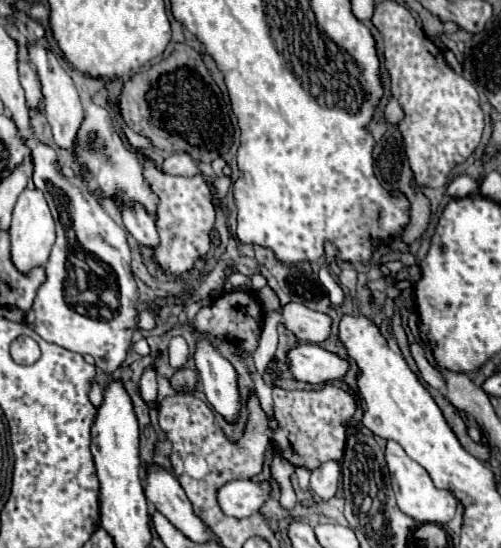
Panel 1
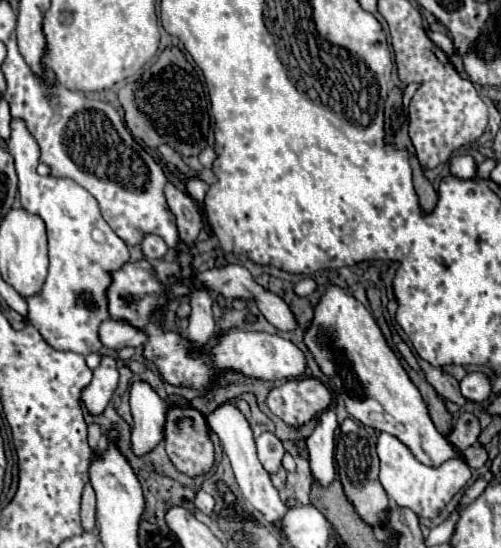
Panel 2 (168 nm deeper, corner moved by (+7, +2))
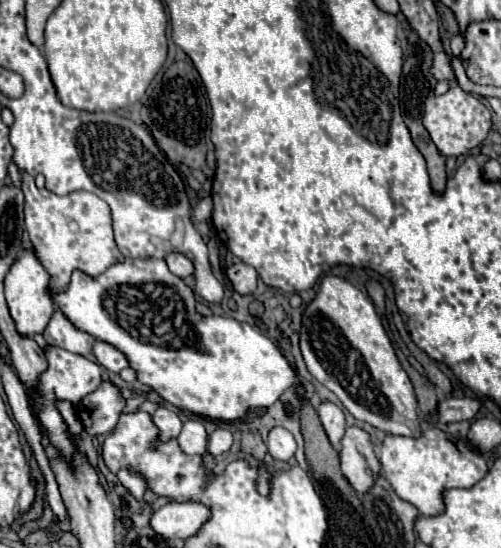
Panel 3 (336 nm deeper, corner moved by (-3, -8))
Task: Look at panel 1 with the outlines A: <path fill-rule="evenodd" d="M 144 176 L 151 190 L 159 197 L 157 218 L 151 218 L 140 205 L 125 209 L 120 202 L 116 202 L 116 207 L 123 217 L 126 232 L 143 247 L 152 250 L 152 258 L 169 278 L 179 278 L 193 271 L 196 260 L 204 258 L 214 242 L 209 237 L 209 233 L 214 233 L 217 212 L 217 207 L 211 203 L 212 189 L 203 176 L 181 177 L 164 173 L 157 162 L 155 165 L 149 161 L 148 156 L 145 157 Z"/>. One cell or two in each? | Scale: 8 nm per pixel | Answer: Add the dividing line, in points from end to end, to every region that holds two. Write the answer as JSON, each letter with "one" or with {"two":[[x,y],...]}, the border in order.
{"A":{"two":[[155,219],[153,221],[159,243],[152,250]]}}

